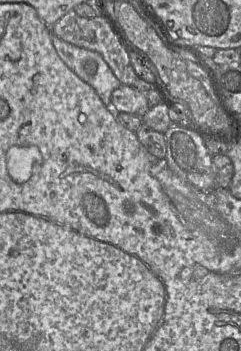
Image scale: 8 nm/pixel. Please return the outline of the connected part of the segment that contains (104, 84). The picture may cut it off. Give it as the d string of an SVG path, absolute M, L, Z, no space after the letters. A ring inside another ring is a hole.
M52 34L53 46L61 60L97 93L103 104L111 107L112 92L121 85L102 56L77 47Z

